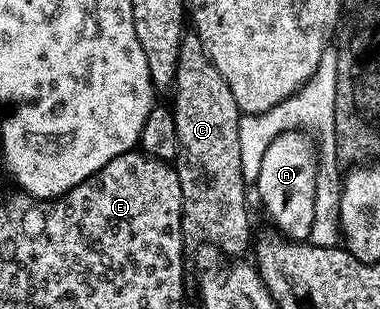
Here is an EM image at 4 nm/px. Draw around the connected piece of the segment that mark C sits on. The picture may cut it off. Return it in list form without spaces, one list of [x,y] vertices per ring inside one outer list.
[[[185,33],[180,41],[176,69],[176,103],[170,109],[178,128],[178,152],[174,165],[178,184],[182,184],[184,236],[189,243],[207,244],[221,255],[249,253],[248,194],[242,172],[240,124],[242,115],[230,92],[230,84],[222,80],[222,72],[214,68],[200,37]]]

